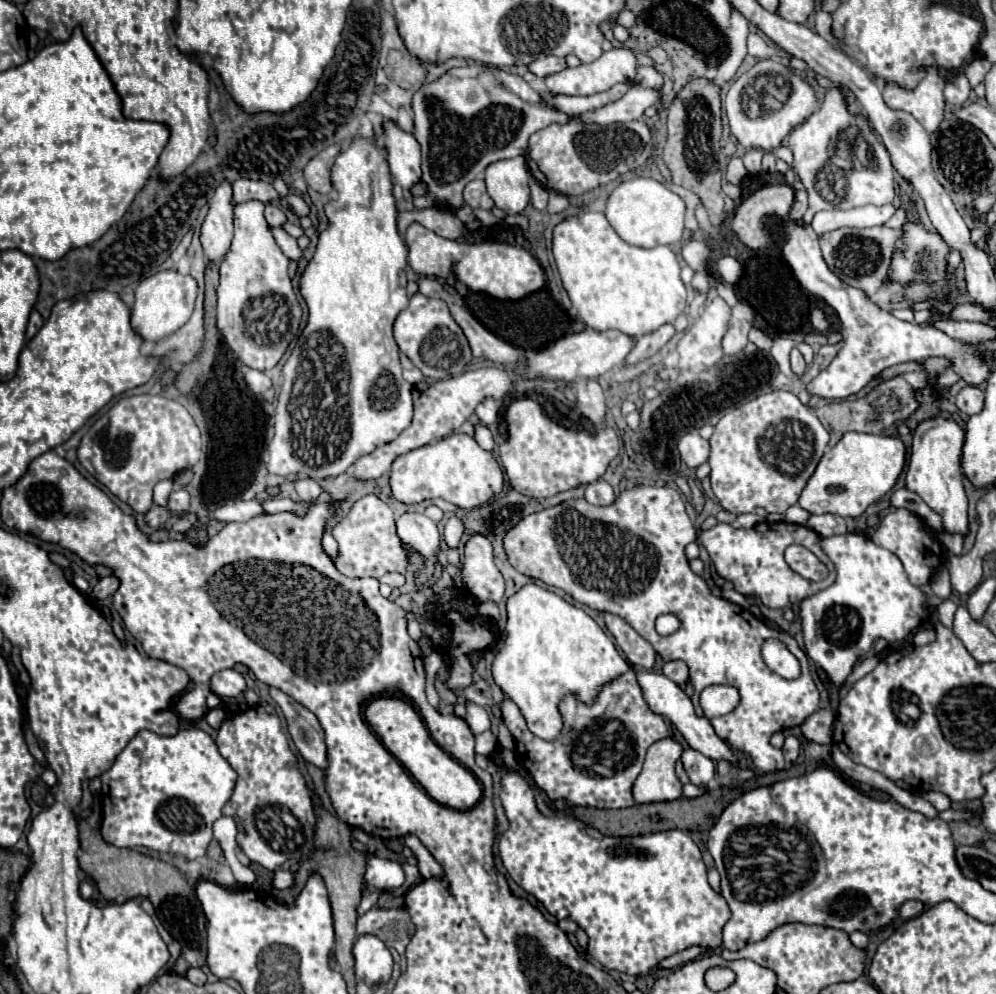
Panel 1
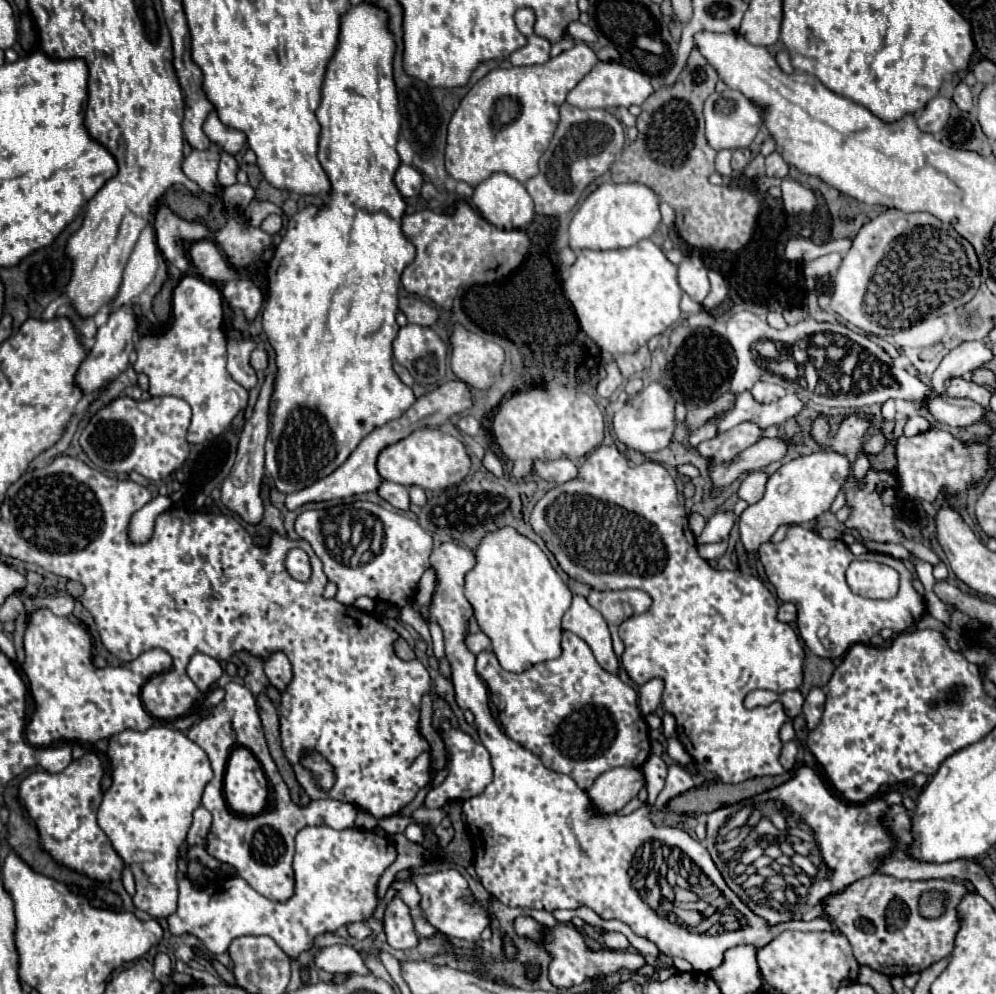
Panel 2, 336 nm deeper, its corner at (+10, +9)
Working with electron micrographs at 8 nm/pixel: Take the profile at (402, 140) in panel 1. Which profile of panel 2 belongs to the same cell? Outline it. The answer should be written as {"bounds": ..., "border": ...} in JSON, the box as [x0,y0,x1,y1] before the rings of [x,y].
{"bounds":[394,165,424,197],"border":[[[400,165],[394,175],[394,183],[402,193],[402,197],[416,197],[422,189],[424,179],[422,173],[418,173],[412,165]]]}

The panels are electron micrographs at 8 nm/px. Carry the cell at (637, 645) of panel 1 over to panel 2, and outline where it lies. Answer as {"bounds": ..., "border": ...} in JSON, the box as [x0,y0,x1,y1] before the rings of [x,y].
{"bounds":[588,589,652,657],"border":[[[630,589],[630,591],[590,591],[588,595],[588,603],[598,609],[612,633],[612,645],[614,645],[614,653],[620,657],[624,651],[624,643],[618,637],[618,627],[622,621],[626,621],[630,615],[638,615],[644,613],[652,599],[638,589]]]}

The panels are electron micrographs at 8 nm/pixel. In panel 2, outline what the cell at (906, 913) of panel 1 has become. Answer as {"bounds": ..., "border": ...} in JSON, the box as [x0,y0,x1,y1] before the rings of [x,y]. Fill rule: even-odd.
{"bounds":[822,873,970,977],"border":[[[874,873],[854,881],[842,889],[842,893],[824,897],[822,907],[826,917],[850,941],[854,957],[860,965],[868,965],[870,969],[888,977],[906,977],[924,971],[932,963],[952,953],[960,921],[958,901],[962,901],[966,893],[970,893],[966,885],[948,879],[902,881],[890,875]],[[930,889],[940,889],[946,893],[946,913],[940,919],[924,919],[918,911],[920,893]]]}

